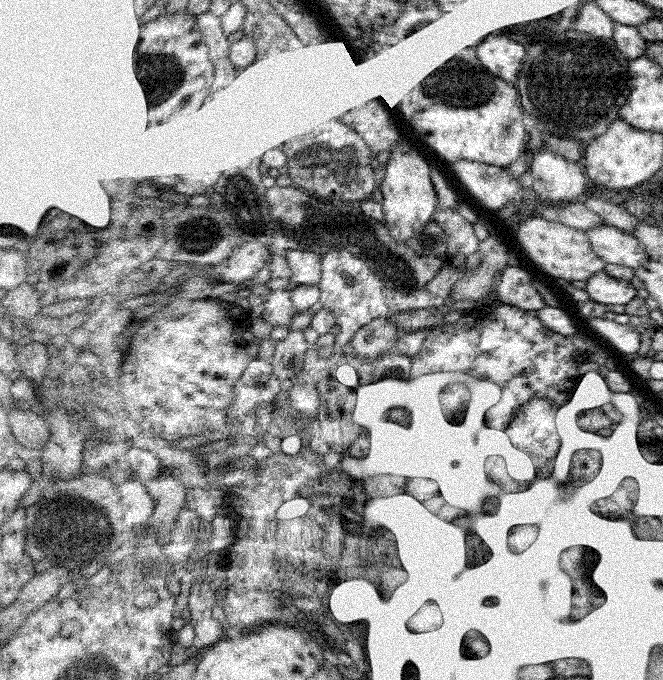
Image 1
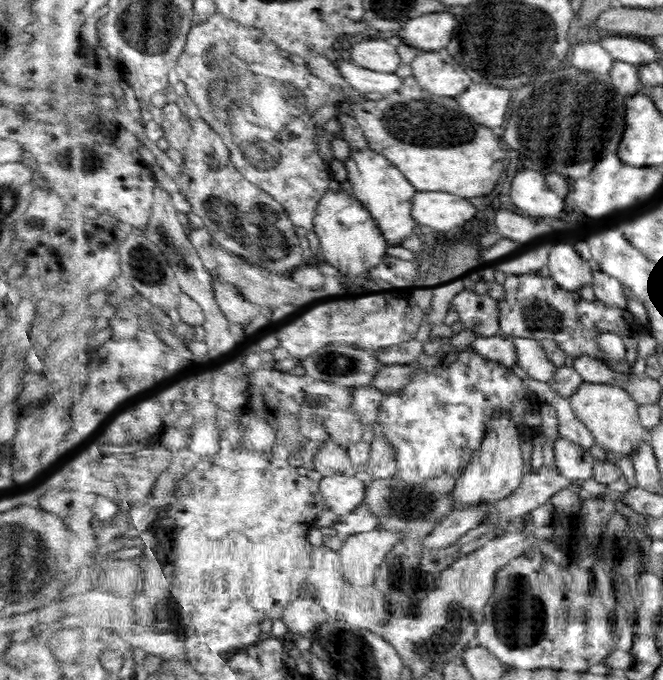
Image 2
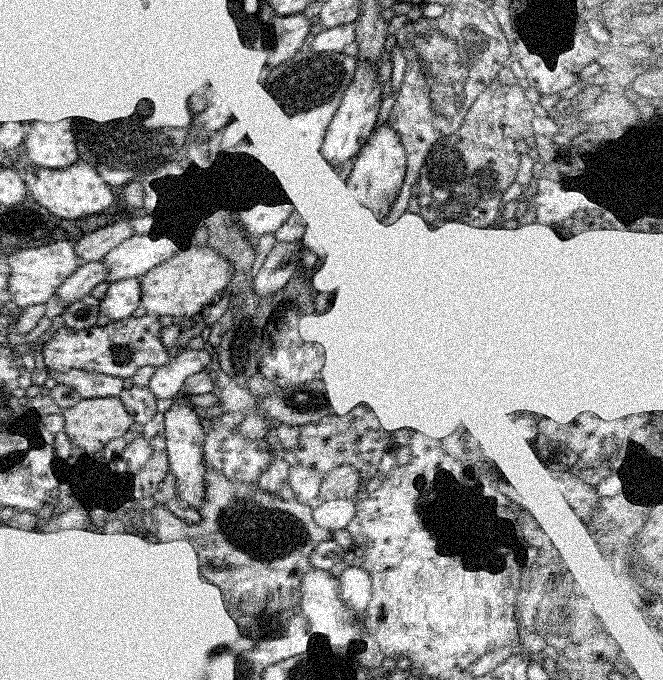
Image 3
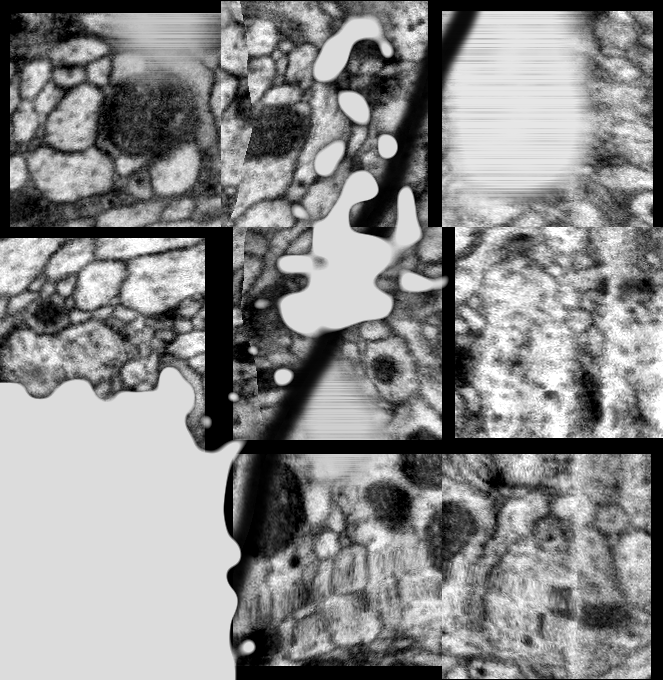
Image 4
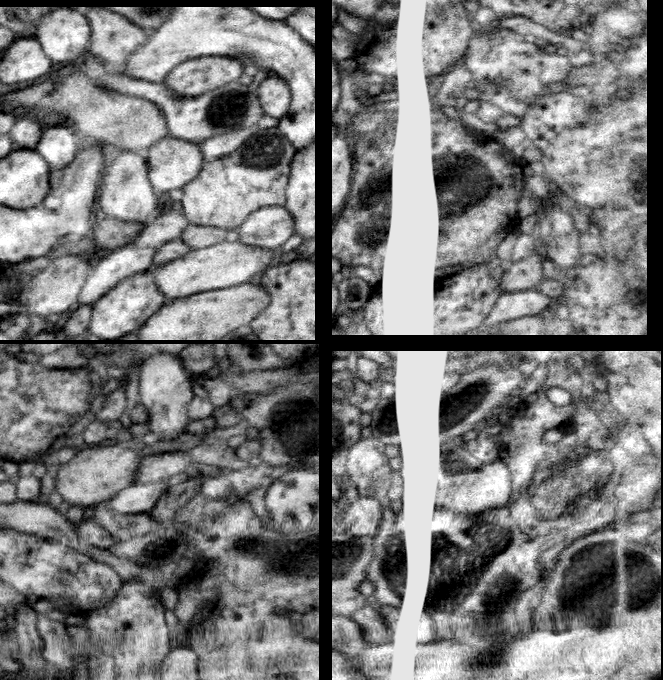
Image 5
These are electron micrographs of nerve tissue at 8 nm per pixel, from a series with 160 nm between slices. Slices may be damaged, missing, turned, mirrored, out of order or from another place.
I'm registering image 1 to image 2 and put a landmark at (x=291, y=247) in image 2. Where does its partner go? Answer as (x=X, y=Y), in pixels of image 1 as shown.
(x=357, y=180)

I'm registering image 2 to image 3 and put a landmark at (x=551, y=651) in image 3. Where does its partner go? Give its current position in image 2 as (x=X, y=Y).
(x=123, y=650)

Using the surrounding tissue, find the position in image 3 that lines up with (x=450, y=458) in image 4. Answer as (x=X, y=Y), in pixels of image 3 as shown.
(x=484, y=465)

